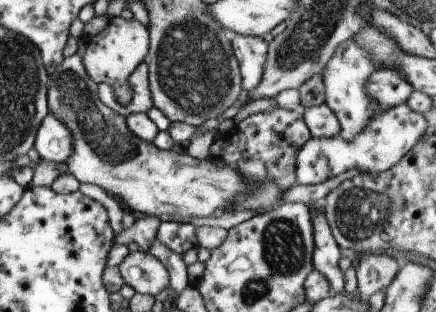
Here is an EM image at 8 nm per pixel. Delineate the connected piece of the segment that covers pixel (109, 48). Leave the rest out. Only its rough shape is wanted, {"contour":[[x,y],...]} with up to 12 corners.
{"contour":[[136,17],[108,19],[85,38],[83,65],[94,85],[109,83],[129,104],[129,77],[149,53]]}

